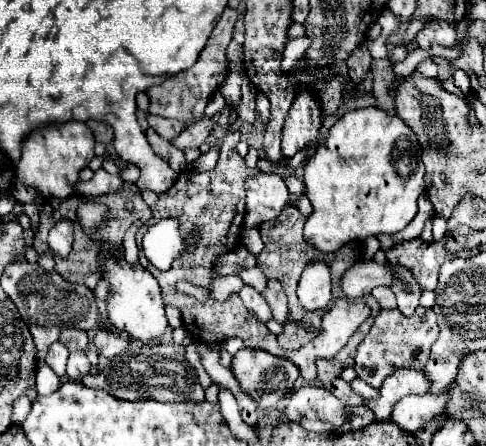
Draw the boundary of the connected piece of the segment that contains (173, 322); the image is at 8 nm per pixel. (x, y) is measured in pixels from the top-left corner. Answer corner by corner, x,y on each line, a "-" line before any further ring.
167,304
165,305
164,309
166,317
168,319
168,324
172,329
183,326
182,316
177,308

